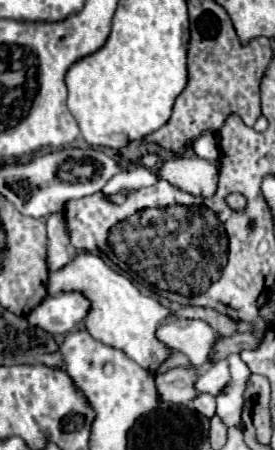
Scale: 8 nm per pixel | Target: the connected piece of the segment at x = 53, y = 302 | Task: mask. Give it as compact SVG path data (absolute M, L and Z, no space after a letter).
M69 292L47 296L27 318L49 334L67 334L89 314L89 298L69 298Z

